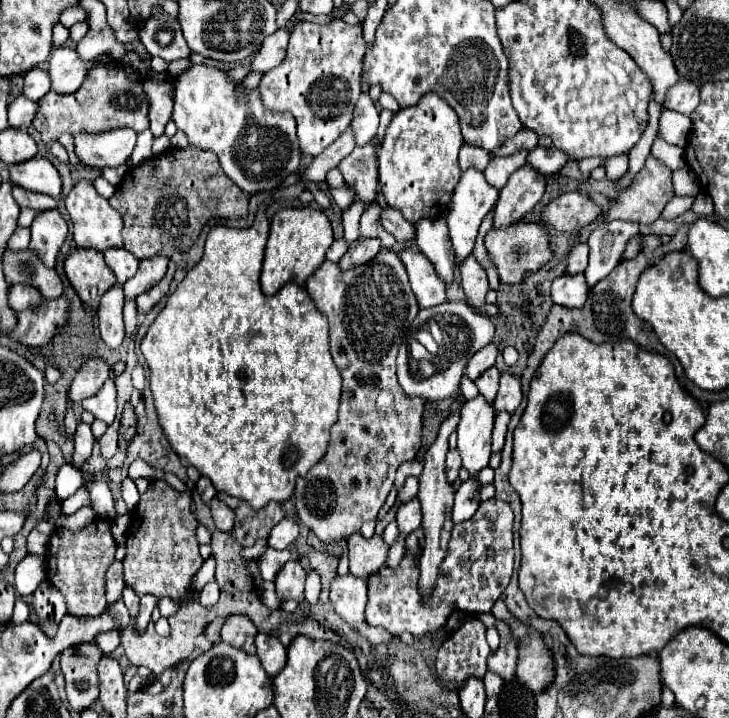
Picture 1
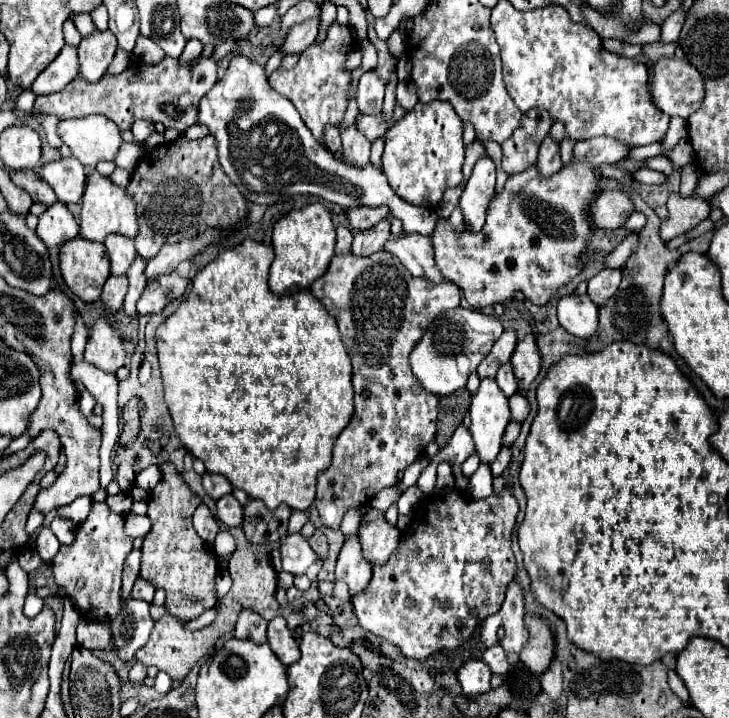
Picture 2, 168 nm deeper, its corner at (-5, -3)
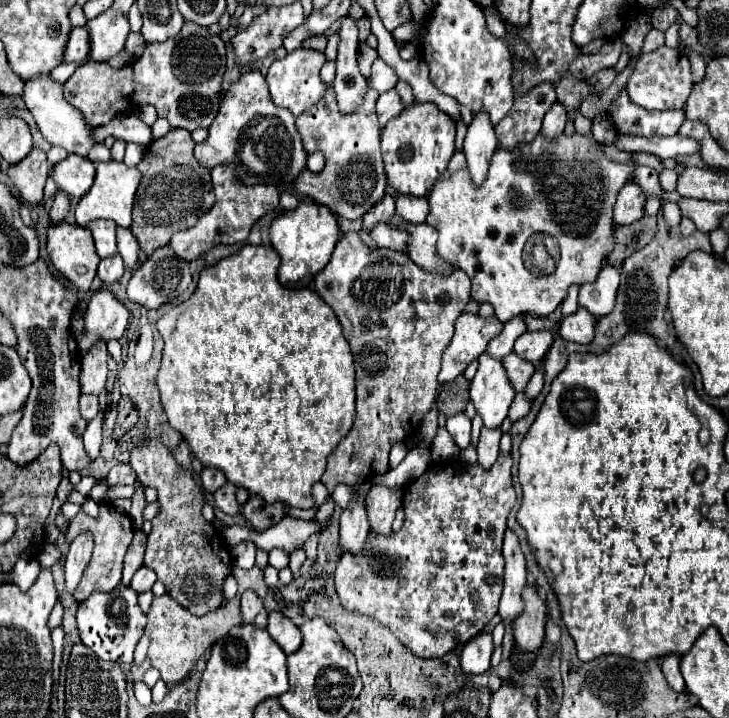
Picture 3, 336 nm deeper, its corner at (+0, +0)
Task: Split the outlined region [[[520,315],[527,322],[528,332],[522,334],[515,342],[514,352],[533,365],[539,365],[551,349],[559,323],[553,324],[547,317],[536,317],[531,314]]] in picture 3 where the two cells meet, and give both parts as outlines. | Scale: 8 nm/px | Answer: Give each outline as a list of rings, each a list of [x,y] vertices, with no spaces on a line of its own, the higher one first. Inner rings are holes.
[[[520,314],[525,318],[525,322],[527,322],[527,330],[536,332],[537,330],[551,330],[551,332],[557,332],[559,323],[553,324],[547,317],[536,317],[535,315],[531,314]]]
[[[545,329],[536,332],[528,331],[515,342],[514,352],[533,365],[539,365],[551,349],[554,335],[554,332]]]

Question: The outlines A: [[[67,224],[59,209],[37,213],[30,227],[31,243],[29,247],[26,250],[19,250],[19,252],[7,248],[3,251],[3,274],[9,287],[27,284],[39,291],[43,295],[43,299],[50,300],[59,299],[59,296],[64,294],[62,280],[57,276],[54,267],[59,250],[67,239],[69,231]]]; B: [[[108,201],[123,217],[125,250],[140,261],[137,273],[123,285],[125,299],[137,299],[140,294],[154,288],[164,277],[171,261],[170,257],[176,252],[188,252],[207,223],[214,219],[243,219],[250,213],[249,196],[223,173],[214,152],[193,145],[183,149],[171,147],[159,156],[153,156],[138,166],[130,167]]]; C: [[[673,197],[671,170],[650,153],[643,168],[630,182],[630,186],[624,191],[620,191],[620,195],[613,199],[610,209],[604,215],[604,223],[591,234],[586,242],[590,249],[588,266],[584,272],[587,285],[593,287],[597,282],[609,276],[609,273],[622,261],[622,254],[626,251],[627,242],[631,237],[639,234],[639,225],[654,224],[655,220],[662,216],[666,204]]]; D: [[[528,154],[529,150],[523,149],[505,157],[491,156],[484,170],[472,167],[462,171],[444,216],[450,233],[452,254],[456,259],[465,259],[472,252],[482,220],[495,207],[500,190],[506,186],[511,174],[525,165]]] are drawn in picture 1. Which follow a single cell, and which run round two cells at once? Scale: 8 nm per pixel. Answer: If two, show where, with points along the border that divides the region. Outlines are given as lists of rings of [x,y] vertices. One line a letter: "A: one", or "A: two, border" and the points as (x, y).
A: two, border (28, 247), (42, 263), (53, 269)
B: two, border (169, 257), (160, 253), (140, 261)
C: two, border (605, 221), (627, 220), (634, 221), (638, 225)
D: two, border (483, 170), (484, 177), (499, 191)

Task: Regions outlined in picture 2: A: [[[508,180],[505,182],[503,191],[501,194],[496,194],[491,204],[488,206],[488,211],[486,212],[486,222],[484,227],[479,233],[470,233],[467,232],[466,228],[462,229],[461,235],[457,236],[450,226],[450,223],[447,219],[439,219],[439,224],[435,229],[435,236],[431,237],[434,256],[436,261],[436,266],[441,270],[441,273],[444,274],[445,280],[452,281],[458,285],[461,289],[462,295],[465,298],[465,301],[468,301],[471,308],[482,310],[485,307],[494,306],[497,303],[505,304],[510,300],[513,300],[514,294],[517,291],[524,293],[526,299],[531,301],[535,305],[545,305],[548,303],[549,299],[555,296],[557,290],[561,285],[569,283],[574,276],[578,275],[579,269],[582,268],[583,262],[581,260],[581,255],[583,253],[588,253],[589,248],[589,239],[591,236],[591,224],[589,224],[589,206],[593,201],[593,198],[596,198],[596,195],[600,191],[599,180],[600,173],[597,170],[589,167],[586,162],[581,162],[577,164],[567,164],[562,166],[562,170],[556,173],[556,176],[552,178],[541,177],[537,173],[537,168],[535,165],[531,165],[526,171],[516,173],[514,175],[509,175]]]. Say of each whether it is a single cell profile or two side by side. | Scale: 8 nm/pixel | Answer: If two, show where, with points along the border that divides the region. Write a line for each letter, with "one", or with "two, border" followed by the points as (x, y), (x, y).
A: one

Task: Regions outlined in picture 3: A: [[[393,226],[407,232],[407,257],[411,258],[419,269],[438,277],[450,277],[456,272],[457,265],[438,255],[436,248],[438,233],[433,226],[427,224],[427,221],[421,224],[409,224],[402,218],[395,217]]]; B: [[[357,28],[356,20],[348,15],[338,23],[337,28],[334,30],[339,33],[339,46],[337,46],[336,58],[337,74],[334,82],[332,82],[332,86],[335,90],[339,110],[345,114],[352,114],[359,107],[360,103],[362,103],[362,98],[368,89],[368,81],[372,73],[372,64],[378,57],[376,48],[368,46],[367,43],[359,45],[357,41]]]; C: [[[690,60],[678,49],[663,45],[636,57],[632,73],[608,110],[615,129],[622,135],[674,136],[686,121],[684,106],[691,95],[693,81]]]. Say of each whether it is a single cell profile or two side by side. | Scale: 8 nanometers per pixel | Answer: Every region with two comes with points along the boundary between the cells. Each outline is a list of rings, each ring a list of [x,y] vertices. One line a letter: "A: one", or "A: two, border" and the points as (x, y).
A: one
B: two, border (360, 45), (356, 50), (356, 61), (358, 70), (367, 81)
C: two, border (624, 87), (627, 96), (634, 103), (645, 109), (683, 109)

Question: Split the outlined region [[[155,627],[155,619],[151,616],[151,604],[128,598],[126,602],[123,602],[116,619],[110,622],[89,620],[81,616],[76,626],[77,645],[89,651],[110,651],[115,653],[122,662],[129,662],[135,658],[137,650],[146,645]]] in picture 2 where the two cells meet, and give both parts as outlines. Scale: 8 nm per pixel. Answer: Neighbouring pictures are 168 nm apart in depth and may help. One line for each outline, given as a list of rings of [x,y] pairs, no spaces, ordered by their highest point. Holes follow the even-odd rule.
[[[128,598],[116,619],[109,622],[114,637],[115,654],[122,662],[135,658],[137,650],[146,645],[155,629],[151,604]]]
[[[81,616],[76,626],[77,645],[89,651],[115,653],[114,637],[109,622],[89,620]]]

